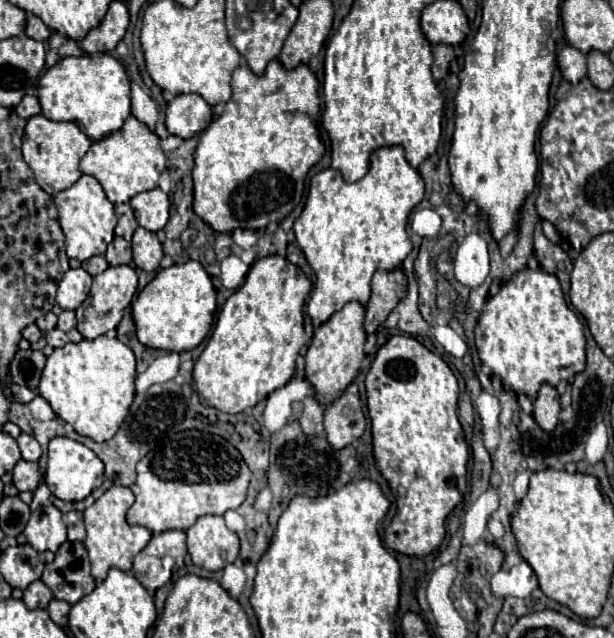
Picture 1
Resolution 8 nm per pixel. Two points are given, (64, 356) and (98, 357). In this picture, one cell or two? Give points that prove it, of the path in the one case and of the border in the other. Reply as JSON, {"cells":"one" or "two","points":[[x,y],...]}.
{"cells":"one","points":[[82,376]]}

